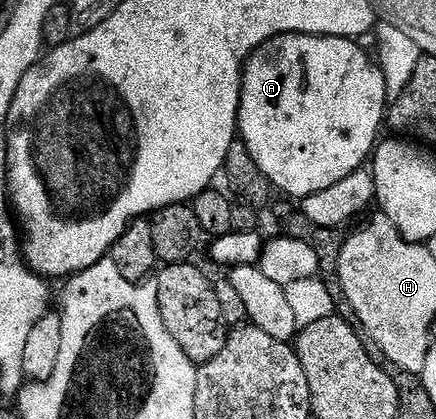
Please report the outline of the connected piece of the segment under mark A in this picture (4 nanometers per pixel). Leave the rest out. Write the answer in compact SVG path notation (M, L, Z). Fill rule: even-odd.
M277 35L269 39L260 49L250 55L245 62L245 74L241 77L241 104L237 114L237 129L240 142L247 145L251 157L255 157L255 165L268 177L270 184L282 191L282 196L293 201L306 199L311 193L323 193L323 189L331 189L331 185L339 185L351 173L362 170L367 160L372 156L378 142L377 134L381 131L381 123L387 119L387 89L383 81L383 73L375 62L374 56L369 55L360 47L360 42L353 39L343 39L340 35Z

